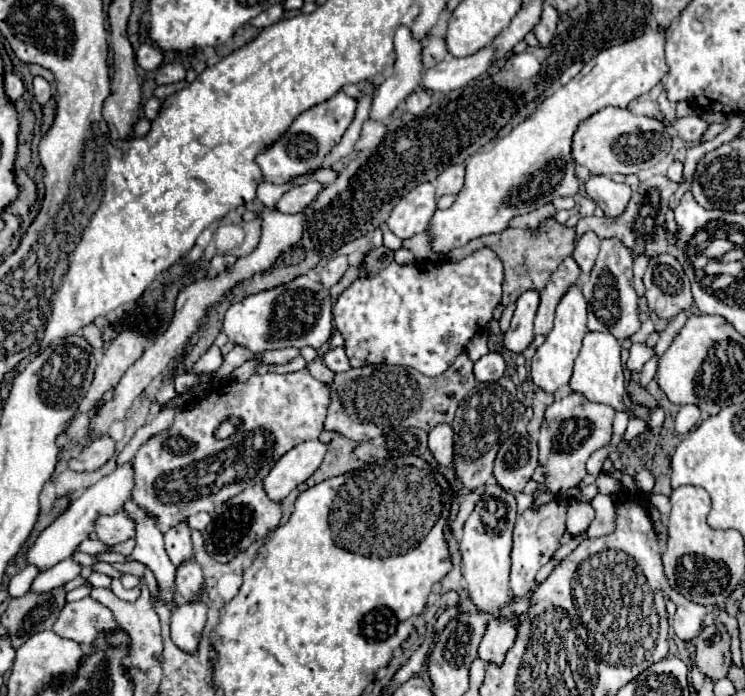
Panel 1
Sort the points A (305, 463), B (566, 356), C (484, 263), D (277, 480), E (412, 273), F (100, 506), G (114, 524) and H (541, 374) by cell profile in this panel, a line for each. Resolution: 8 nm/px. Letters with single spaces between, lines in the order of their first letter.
A D
B H
C E
F
G

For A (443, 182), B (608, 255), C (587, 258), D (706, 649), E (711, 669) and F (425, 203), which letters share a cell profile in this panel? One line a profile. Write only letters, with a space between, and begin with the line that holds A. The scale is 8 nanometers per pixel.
A
B
C
D E
F

